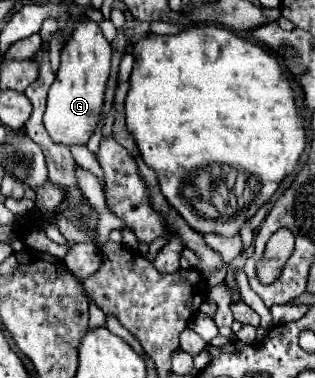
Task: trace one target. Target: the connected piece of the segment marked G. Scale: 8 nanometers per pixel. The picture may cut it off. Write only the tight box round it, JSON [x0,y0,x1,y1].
[44,21,112,145]

